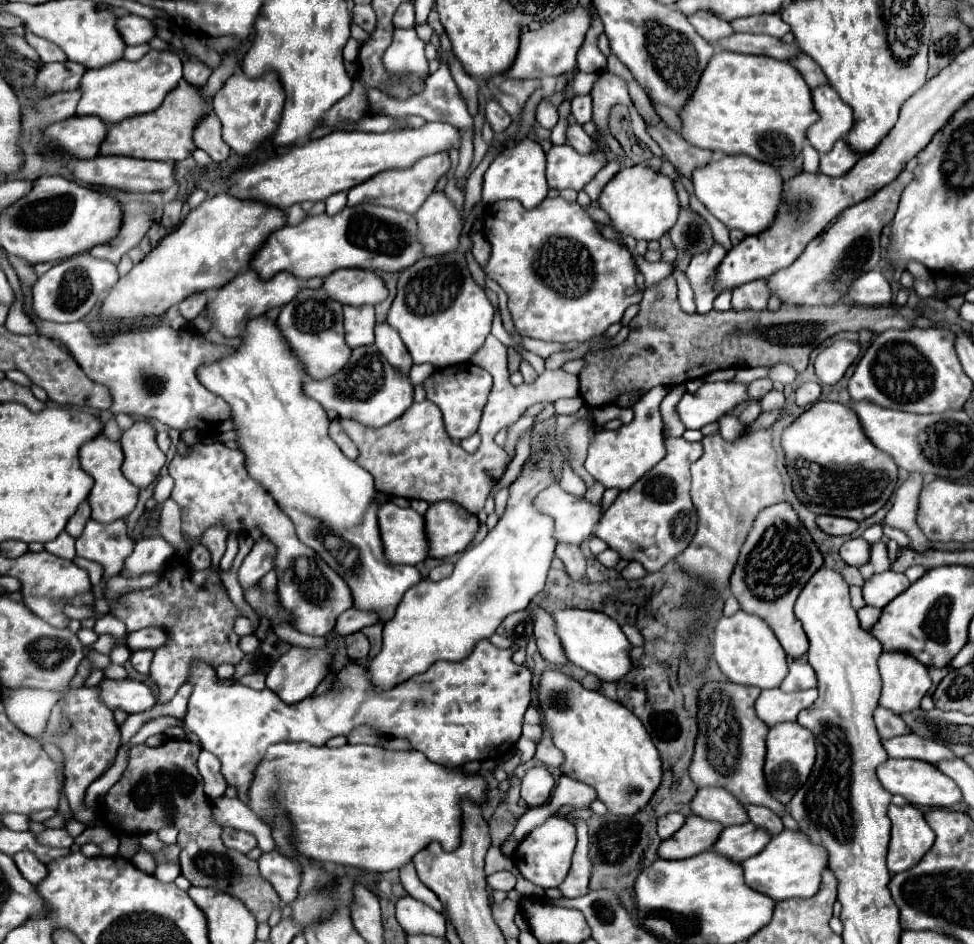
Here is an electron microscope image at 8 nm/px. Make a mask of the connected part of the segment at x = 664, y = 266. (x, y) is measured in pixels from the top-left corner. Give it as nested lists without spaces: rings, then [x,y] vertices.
[[[621,236],[621,238],[623,238],[623,242],[627,244],[627,248],[631,250],[631,254],[636,262],[636,265],[645,278],[646,288],[658,283],[672,273],[674,264],[673,262],[648,262],[644,256],[641,256],[637,253],[635,249],[635,240],[633,240],[633,238],[629,238],[629,236]]]

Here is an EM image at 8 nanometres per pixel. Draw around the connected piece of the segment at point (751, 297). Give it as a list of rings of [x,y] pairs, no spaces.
[[[755,280],[743,286],[737,286],[733,290],[733,308],[735,310],[765,310],[767,308],[767,300],[769,300],[769,290],[767,290],[767,282],[765,280]]]

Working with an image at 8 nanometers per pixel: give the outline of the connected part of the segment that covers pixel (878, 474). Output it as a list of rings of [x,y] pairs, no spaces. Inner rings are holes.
[[[825,400],[815,402],[783,430],[781,446],[785,452],[785,466],[791,476],[793,492],[813,514],[831,514],[861,522],[881,510],[897,486],[897,466],[893,458],[871,446],[863,434],[857,414],[853,414],[849,406]]]

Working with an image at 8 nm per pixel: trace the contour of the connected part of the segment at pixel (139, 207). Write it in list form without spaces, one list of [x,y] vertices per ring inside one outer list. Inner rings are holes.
[[[123,202],[123,226],[119,234],[109,242],[101,244],[91,250],[93,258],[105,258],[113,264],[119,264],[121,256],[127,254],[133,246],[139,244],[139,240],[145,236],[149,226],[153,224],[151,206],[147,202]]]

